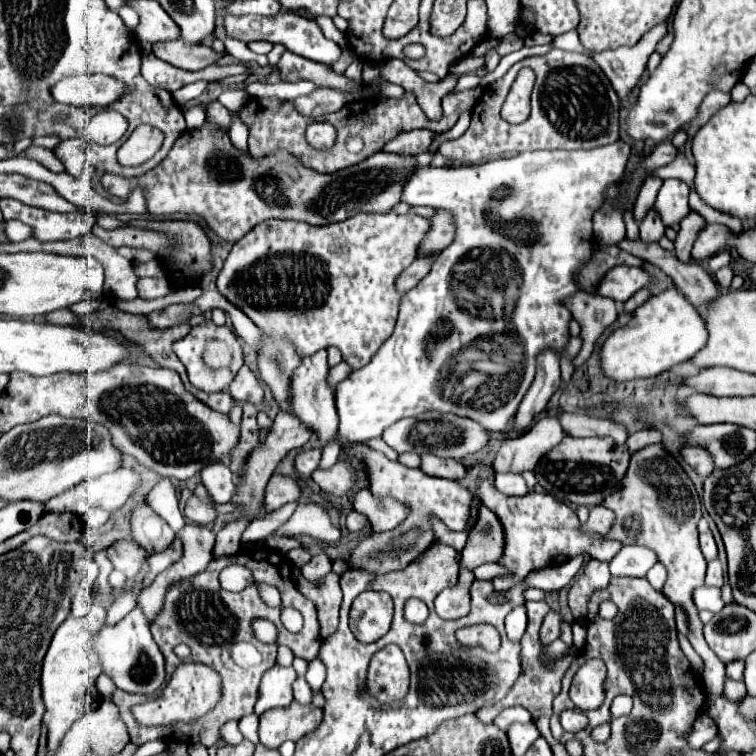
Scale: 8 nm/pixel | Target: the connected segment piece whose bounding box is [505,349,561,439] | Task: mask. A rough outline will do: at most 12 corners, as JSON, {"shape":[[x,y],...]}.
{"shape":[[537,355],[537,375],[505,439],[517,439],[559,389],[559,355]]}

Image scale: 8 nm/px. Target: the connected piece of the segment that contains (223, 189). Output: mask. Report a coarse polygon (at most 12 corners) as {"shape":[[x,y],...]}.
{"shape":[[213,123],[145,175],[151,215],[197,213],[235,243],[271,217],[389,213],[419,163],[379,151],[323,175],[243,155]]}

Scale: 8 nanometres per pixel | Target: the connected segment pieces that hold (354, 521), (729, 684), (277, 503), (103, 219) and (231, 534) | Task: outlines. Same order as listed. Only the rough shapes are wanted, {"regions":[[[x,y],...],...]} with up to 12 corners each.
{"regions":[[[351,511],[345,519],[349,531],[359,531],[367,517]],[[725,679],[725,697],[733,703],[747,695],[743,681]],[[285,475],[267,485],[265,511],[301,497],[301,485]],[[101,214],[97,224],[107,230],[124,227],[126,224],[116,216]],[[245,517],[227,523],[217,533],[215,557],[239,551]]]}

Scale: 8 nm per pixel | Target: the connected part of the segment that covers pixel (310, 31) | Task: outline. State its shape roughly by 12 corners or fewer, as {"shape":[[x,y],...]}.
{"shape":[[293,11],[273,17],[225,15],[239,41],[283,43],[317,63],[341,55],[315,19]]}

